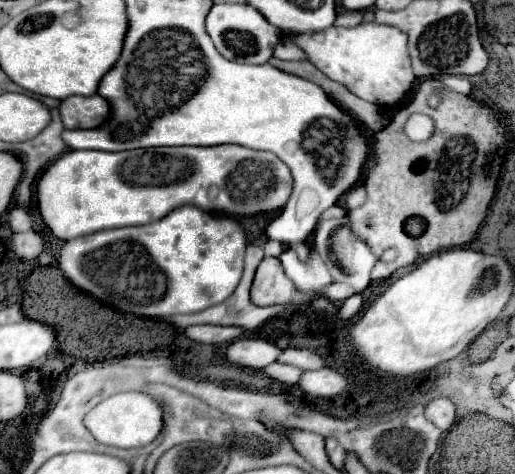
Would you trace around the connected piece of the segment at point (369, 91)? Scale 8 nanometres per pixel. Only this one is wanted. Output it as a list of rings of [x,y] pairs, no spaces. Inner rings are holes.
[[[363,22],[353,28],[331,26],[323,32],[283,32],[303,52],[307,52],[307,60],[317,66],[325,76],[343,84],[355,96],[373,102],[377,106],[397,106],[401,104],[415,86],[417,76],[411,68],[411,56],[407,56],[407,34],[399,32],[395,26]]]

